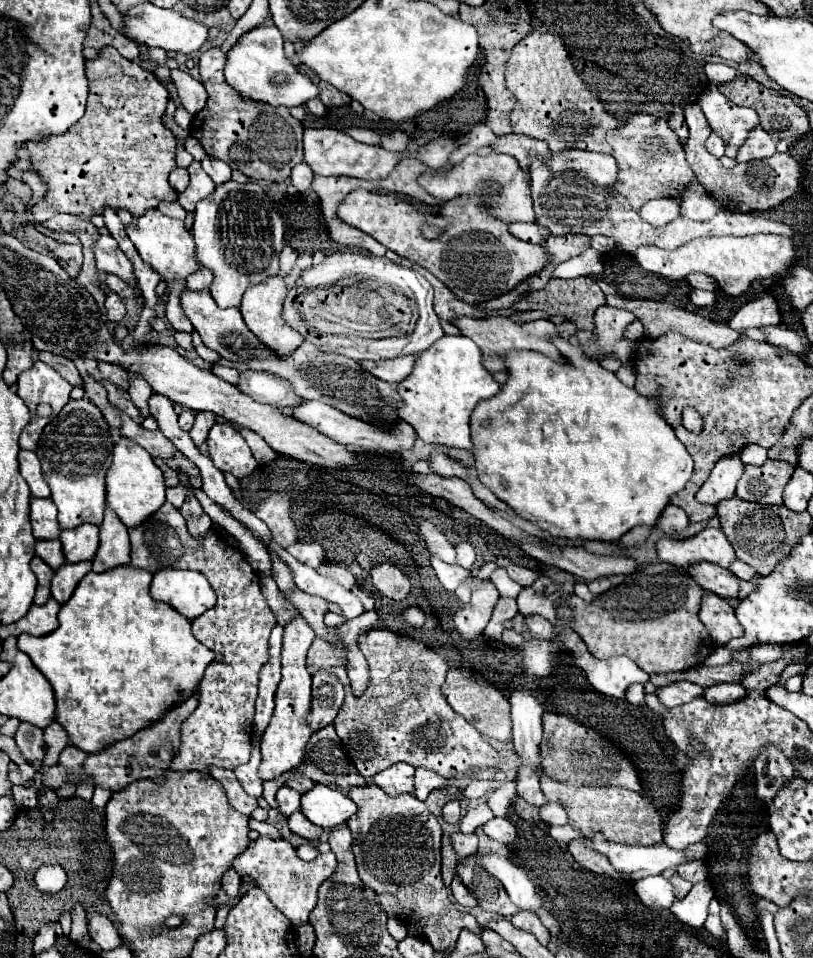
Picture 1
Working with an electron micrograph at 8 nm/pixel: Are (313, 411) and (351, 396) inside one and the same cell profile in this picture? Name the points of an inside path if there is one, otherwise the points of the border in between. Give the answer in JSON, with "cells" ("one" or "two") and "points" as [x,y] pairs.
{"cells":"two","points":[[303,400],[324,402],[324,404],[329,404],[345,412],[348,416],[366,421],[372,426],[376,426],[376,428]]}

